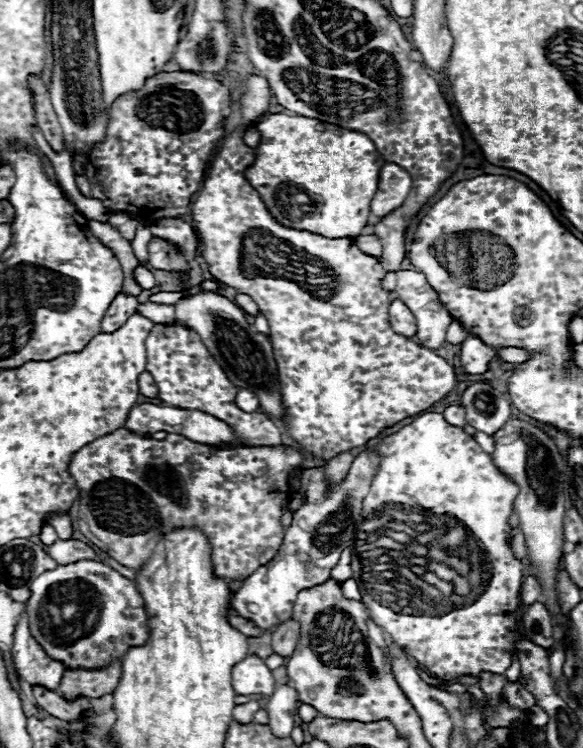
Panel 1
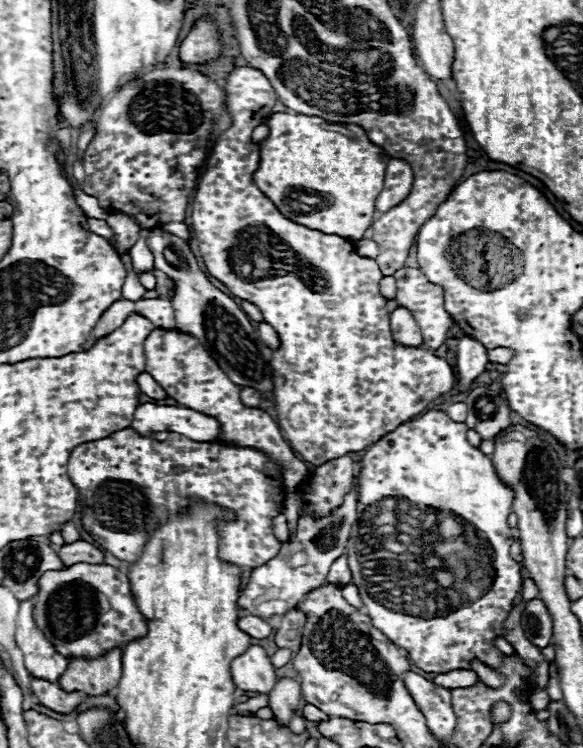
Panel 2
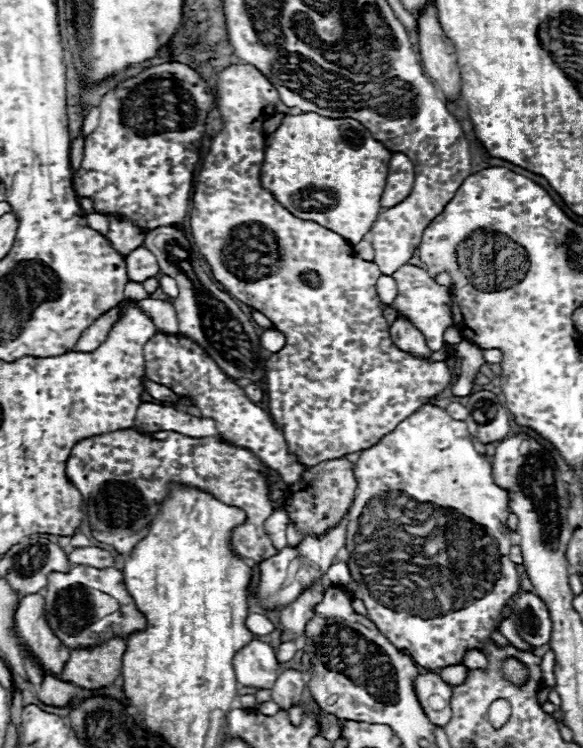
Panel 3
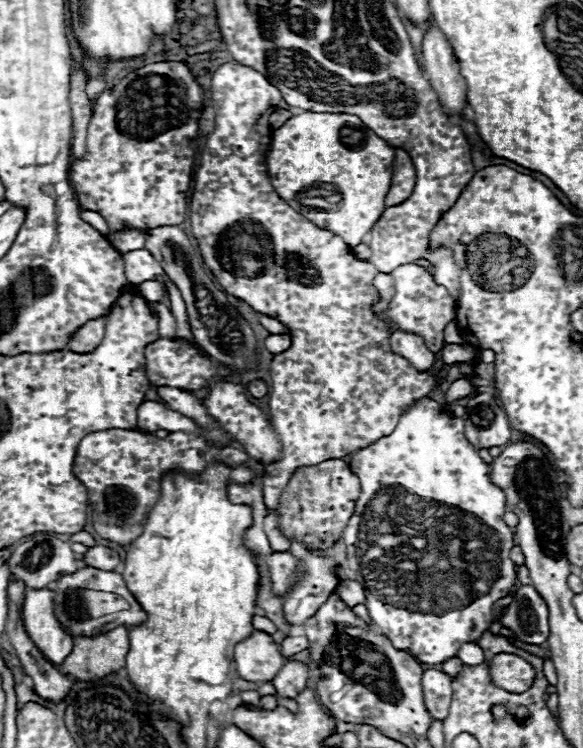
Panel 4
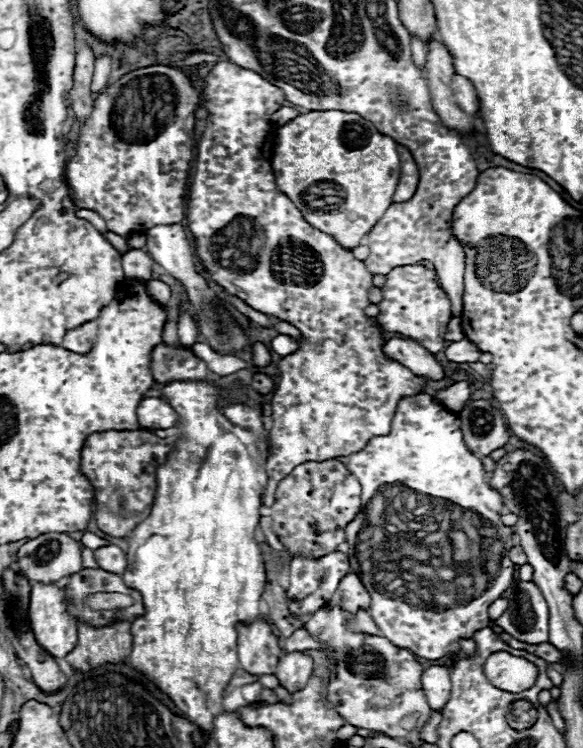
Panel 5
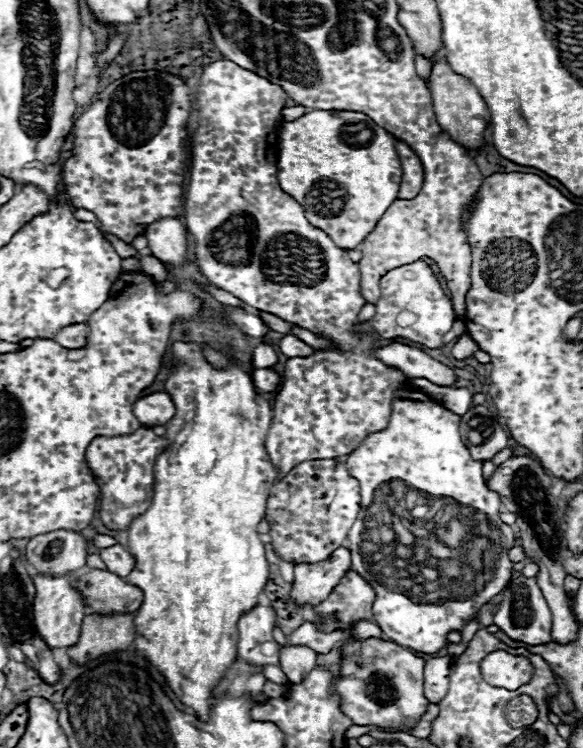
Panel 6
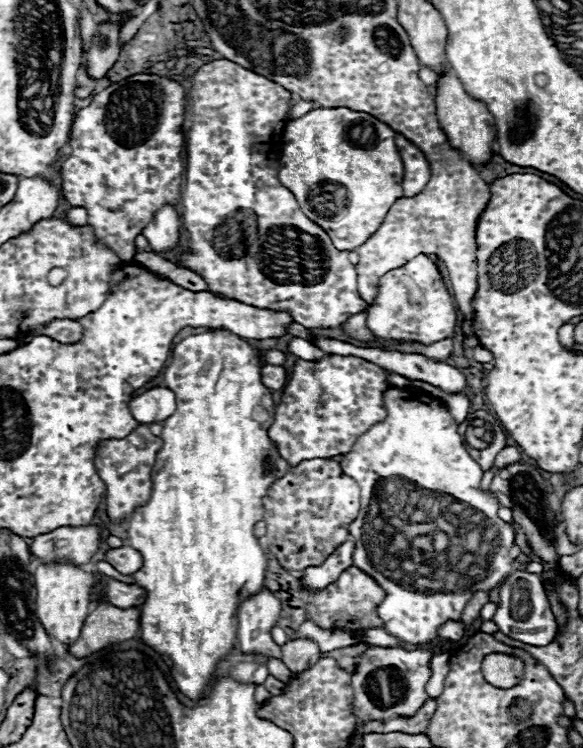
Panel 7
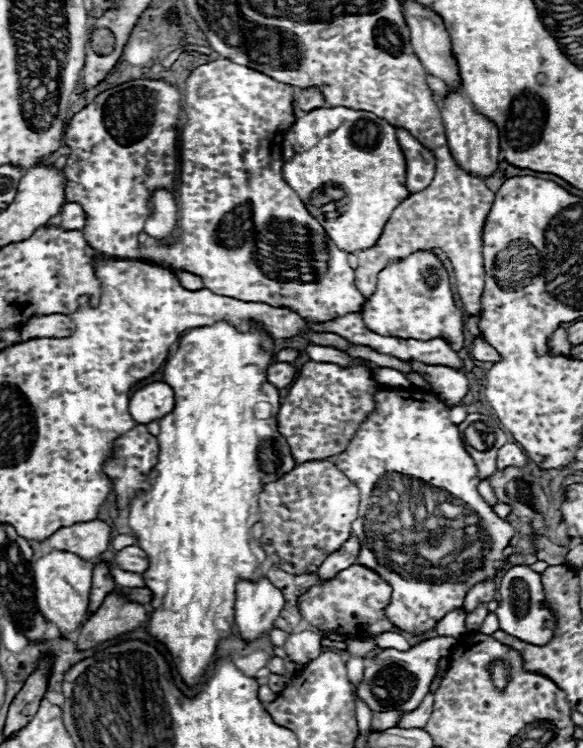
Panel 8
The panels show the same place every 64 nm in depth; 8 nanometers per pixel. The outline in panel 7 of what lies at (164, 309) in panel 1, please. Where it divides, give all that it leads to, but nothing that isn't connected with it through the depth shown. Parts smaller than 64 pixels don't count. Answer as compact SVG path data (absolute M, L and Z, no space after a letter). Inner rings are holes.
M218 330L218 332L204 332L204 334L194 334L188 336L186 340L182 340L180 344L176 344L172 348L172 360L164 372L164 382L166 388L170 388L176 396L176 412L166 418L162 422L162 448L156 454L156 464L152 468L152 494L150 500L146 502L144 508L138 508L132 512L132 516L128 518L128 544L132 548L136 548L142 554L142 568L140 572L134 572L132 578L136 584L140 584L140 588L146 590L146 602L142 604L142 612L140 612L140 630L142 630L142 642L152 648L168 666L170 676L174 678L176 688L190 698L192 702L198 702L204 698L206 688L210 686L218 664L230 654L230 650L236 644L236 610L240 606L240 600L244 600L244 596L252 596L252 592L260 592L260 588L264 586L264 578L268 572L268 558L264 548L260 546L258 538L254 536L254 524L262 520L264 508L262 508L262 496L266 496L268 488L282 478L290 466L286 464L286 460L282 460L274 448L274 444L268 438L268 428L270 422L256 422L252 420L252 412L256 406L264 404L270 410L274 410L274 402L270 396L270 390L262 386L260 382L260 368L262 368L262 360L260 360L260 352L258 348L246 344L240 336L228 332L228 330Z

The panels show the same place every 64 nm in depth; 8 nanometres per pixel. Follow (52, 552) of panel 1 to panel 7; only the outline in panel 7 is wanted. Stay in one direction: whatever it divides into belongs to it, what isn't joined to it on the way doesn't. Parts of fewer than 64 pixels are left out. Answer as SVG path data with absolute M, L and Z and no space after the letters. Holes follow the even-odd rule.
M120 546L120 548L110 548L106 552L106 562L112 564L120 574L128 576L128 574L134 574L136 570L140 570L142 556L130 546Z

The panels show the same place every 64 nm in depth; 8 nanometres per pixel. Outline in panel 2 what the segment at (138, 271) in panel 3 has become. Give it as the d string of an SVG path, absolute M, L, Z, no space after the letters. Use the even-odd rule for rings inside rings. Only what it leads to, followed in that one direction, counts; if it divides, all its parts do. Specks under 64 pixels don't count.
M142 228L136 244L130 248L130 256L132 256L132 264L134 264L136 272L152 272L154 270L154 256L146 246L148 234L150 234L150 230Z

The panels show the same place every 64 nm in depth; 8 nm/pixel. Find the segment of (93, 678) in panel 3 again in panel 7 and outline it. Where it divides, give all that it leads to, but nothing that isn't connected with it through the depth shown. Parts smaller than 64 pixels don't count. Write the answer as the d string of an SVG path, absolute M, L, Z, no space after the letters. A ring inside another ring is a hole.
M100 604L84 620L78 640L68 648L76 658L86 658L106 646L126 642L138 632L138 608L120 610L112 604Z

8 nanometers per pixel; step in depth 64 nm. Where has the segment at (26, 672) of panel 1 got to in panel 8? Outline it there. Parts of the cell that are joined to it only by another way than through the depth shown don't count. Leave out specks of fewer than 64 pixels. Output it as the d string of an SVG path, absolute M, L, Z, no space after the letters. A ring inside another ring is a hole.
M52 552L42 556L34 568L36 606L46 622L54 624L64 640L76 636L78 628L88 618L88 598L92 588L92 564L72 552Z

